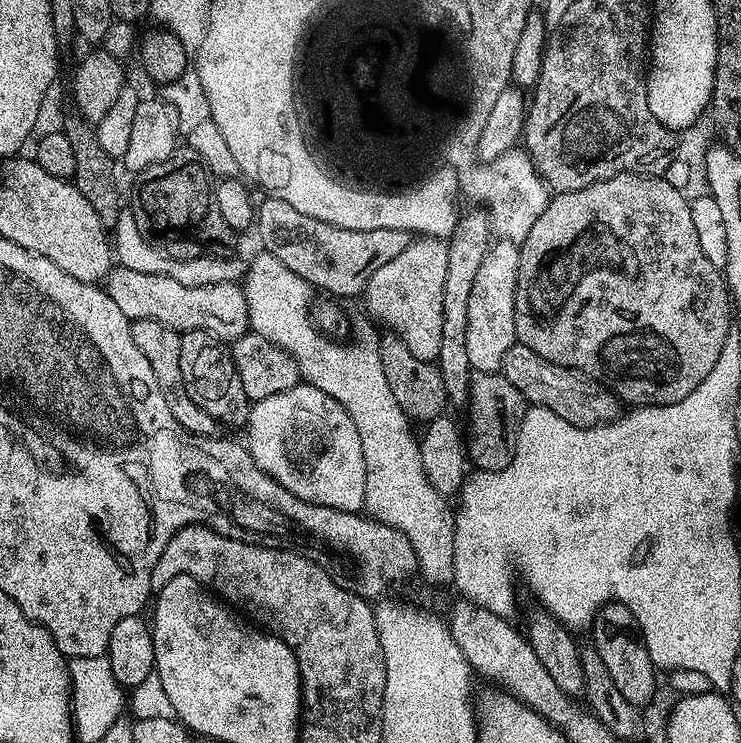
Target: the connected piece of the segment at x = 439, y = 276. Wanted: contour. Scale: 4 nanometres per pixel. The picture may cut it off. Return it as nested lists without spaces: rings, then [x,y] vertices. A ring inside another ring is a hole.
[[[434,236],[413,239],[398,258],[390,258],[386,266],[378,266],[364,286],[362,301],[373,316],[371,319],[377,325],[385,324],[391,335],[406,342],[414,358],[435,361],[438,346],[442,346],[442,289],[446,282],[447,249],[447,243]]]

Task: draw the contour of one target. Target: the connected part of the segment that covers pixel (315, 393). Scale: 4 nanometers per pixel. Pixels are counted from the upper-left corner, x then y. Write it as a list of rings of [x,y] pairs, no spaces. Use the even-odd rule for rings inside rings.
[[[303,382],[270,398],[255,401],[248,410],[246,447],[254,462],[270,478],[277,480],[290,494],[311,504],[321,504],[334,510],[359,513],[364,508],[366,466],[358,430],[346,410],[330,394]]]

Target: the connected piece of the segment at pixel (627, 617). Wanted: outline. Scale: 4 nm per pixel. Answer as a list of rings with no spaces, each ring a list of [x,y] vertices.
[[[603,604],[592,617],[591,632],[591,647],[596,649],[598,658],[602,658],[606,670],[610,670],[610,679],[614,681],[614,686],[618,686],[618,694],[622,694],[622,698],[626,698],[631,704],[643,706],[656,692],[658,672],[653,665],[649,645],[640,637],[642,629],[636,623],[634,614],[625,604]]]

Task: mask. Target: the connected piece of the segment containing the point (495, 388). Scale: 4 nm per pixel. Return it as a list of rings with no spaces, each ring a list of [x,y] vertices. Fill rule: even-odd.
[[[476,372],[473,375],[468,387],[468,402],[466,413],[468,412],[468,428],[466,424],[466,456],[472,460],[481,472],[497,472],[502,470],[512,461],[512,452],[516,448],[516,432],[520,429],[520,423],[526,411],[526,401],[524,395],[500,372]]]

